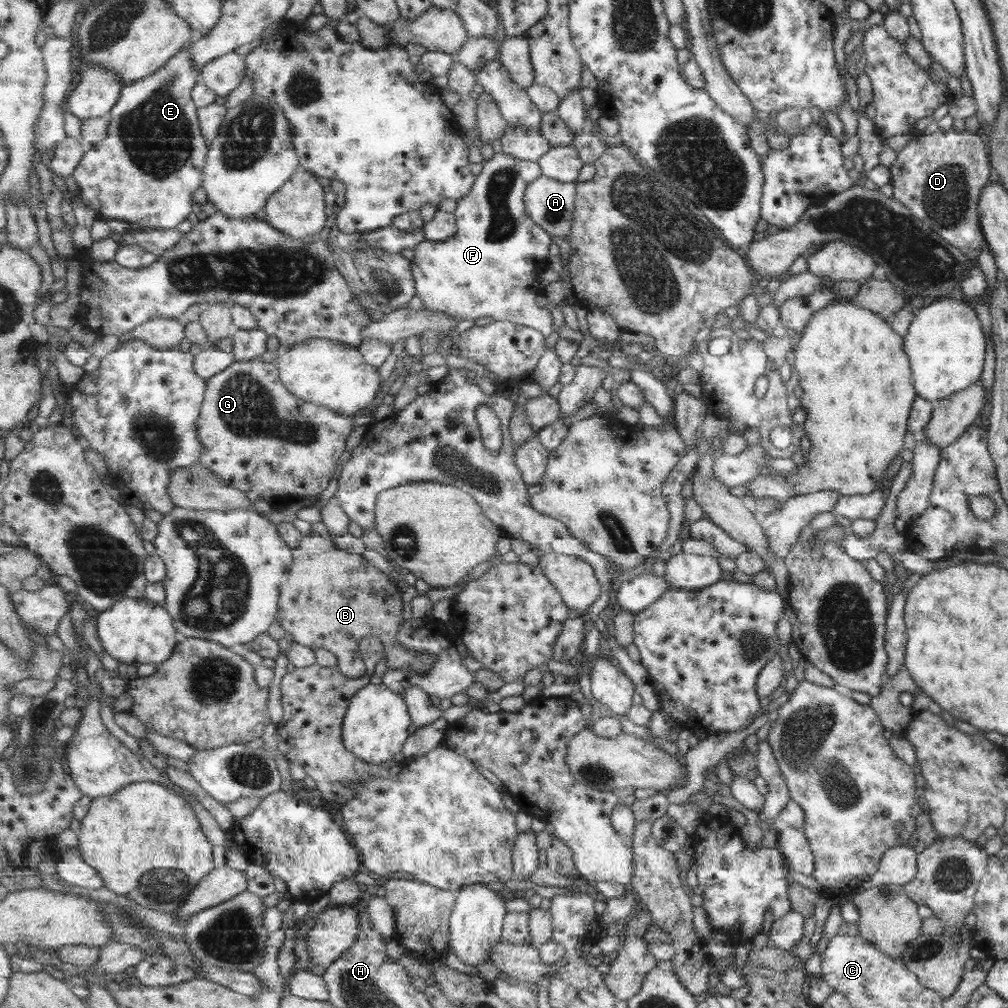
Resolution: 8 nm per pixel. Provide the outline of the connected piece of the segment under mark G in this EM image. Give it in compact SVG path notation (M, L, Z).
M235 360L229 368L213 377L208 380L198 421L199 438L203 443L200 462L203 465L213 469L225 485L247 493L253 504L256 500L264 500L276 510L309 496L320 496L323 490L327 490L337 462L345 454L347 438L355 428L354 416L339 414L328 406L297 397L282 382L275 360Z

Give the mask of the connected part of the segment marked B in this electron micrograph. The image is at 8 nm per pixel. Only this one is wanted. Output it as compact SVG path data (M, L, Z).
M317 534L304 536L299 547L293 549L294 563L290 577L280 591L279 622L290 639L313 650L329 650L337 659L343 674L361 678L365 664L361 660L359 642L365 636L376 636L384 643L387 667L411 668L427 675L427 669L434 664L434 657L428 653L417 653L401 646L397 633L404 624L403 598L395 582L361 554L341 550L334 543Z

